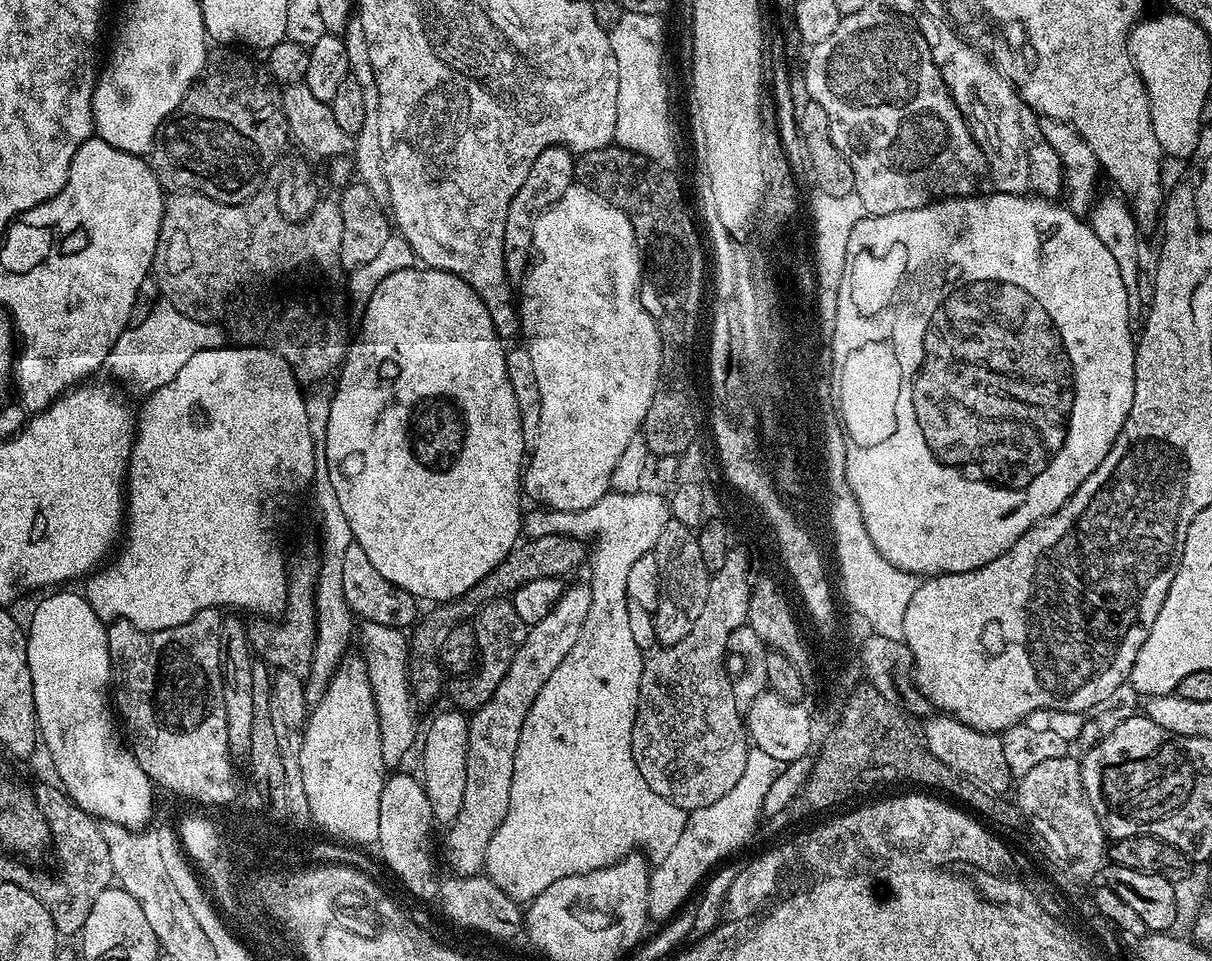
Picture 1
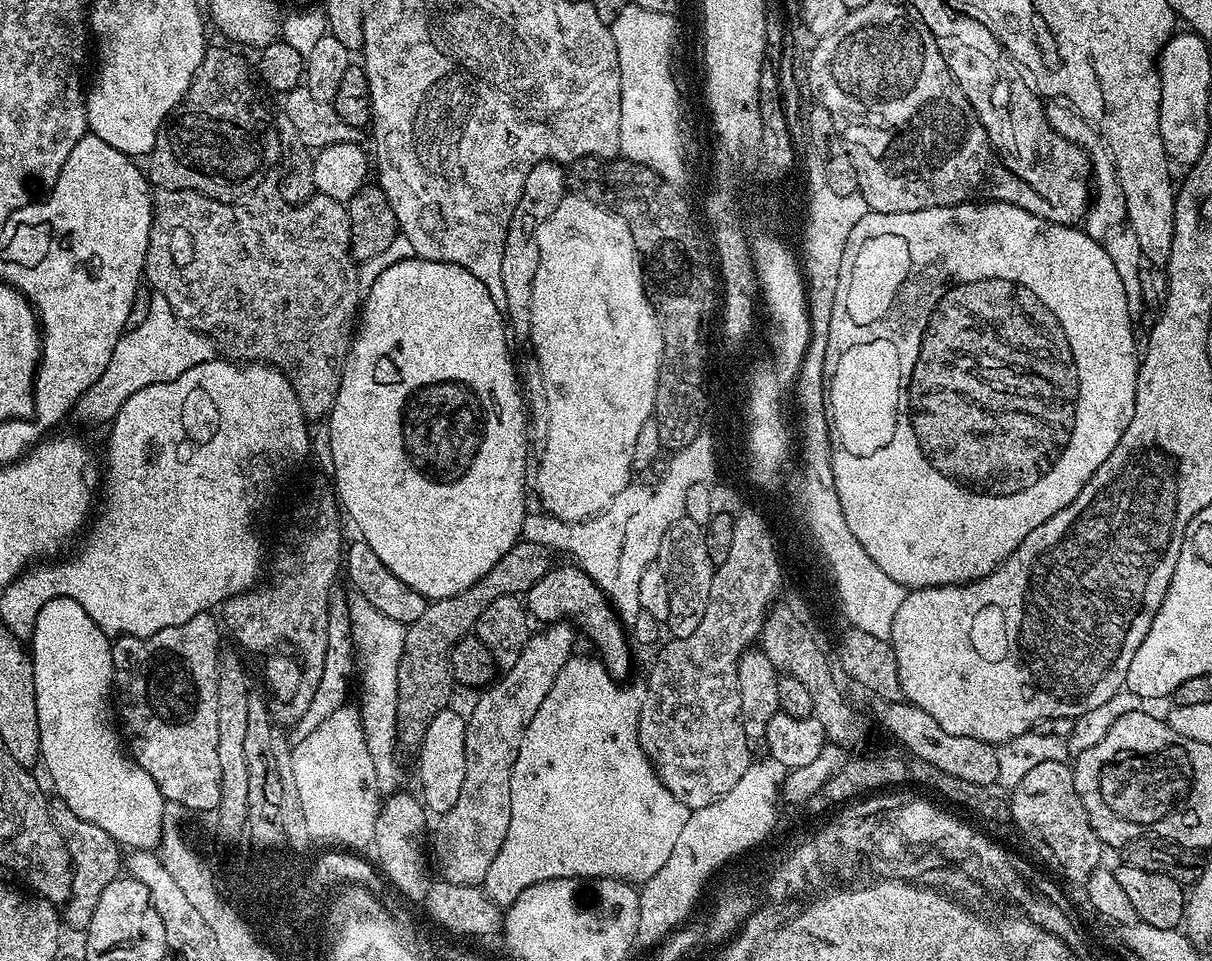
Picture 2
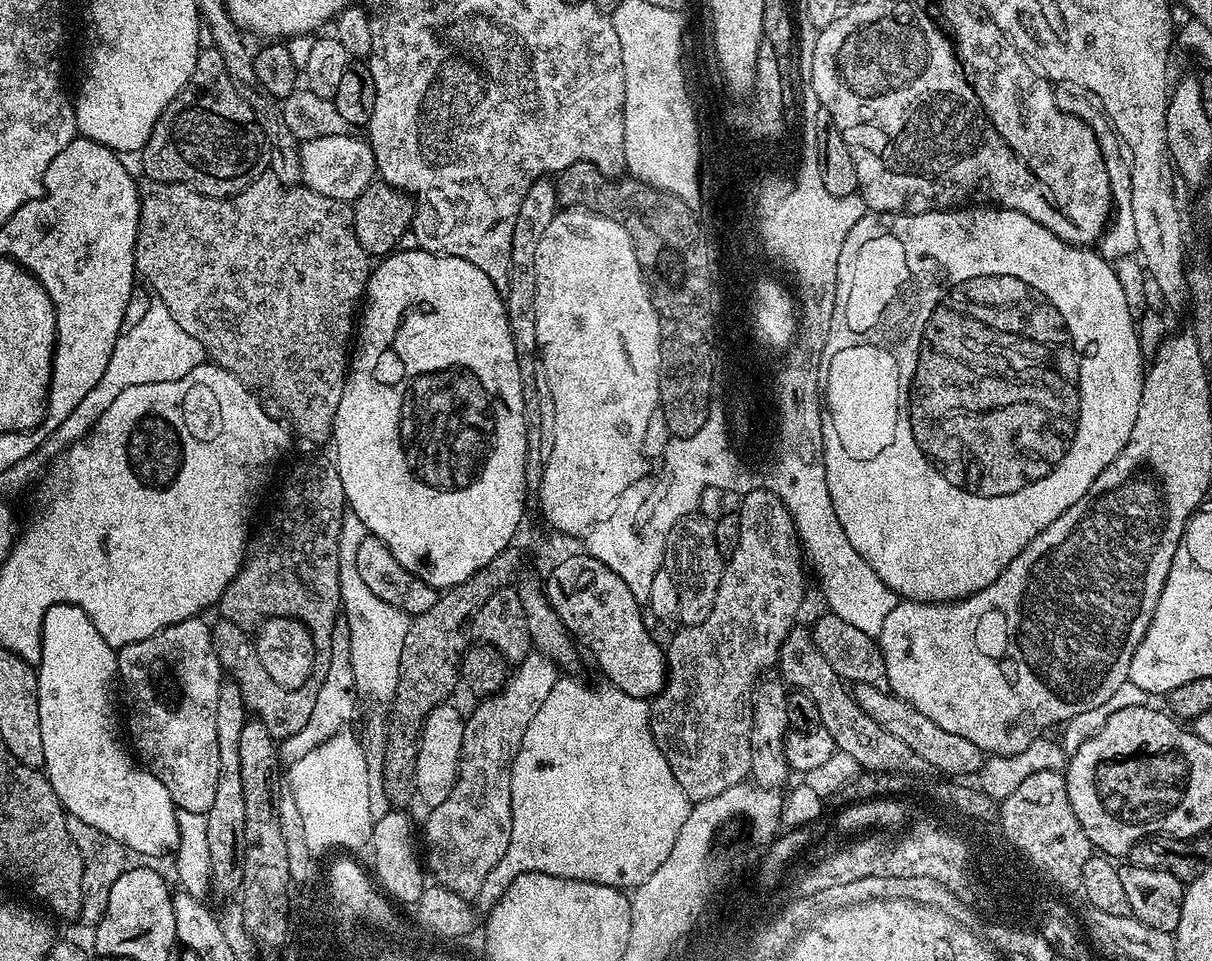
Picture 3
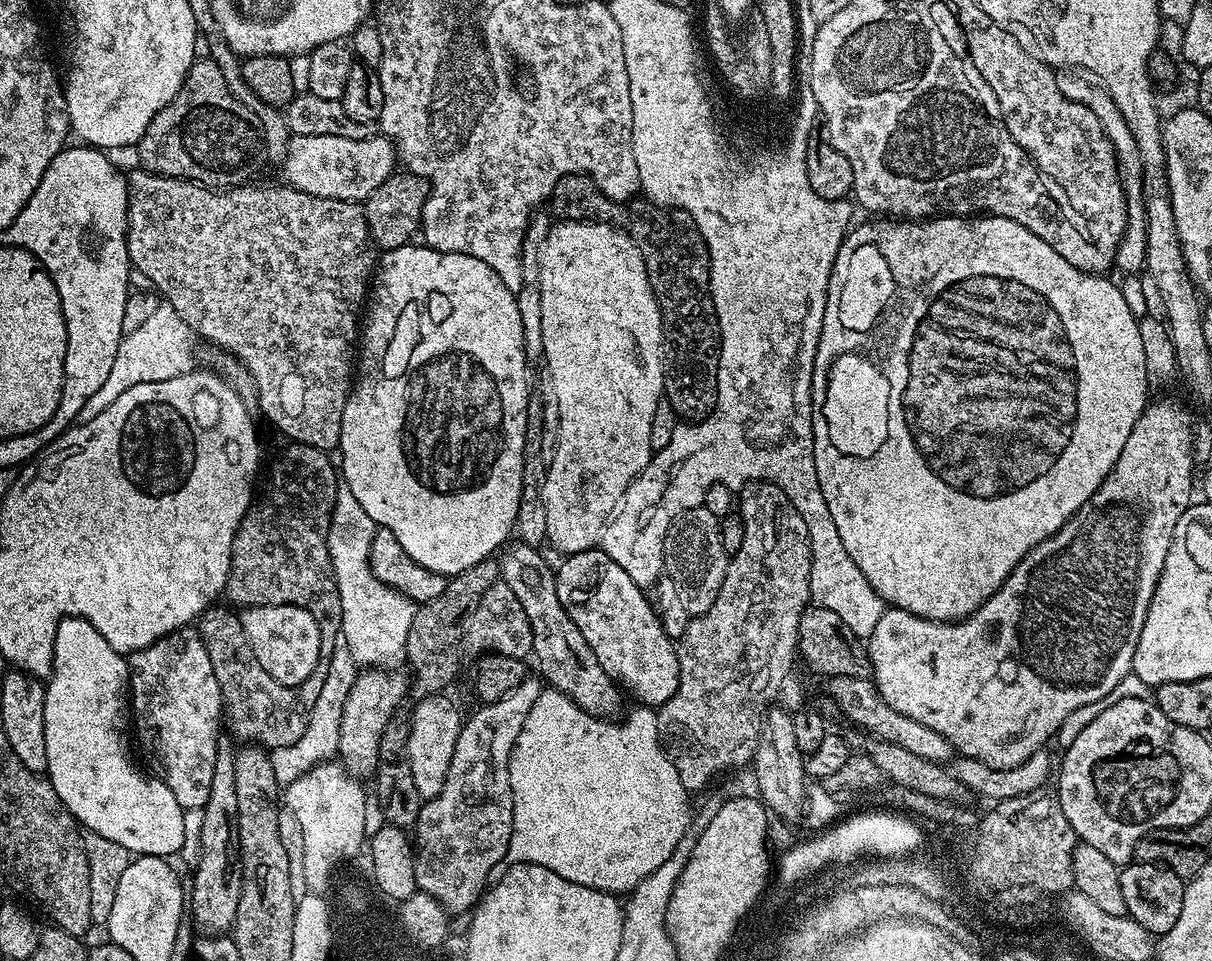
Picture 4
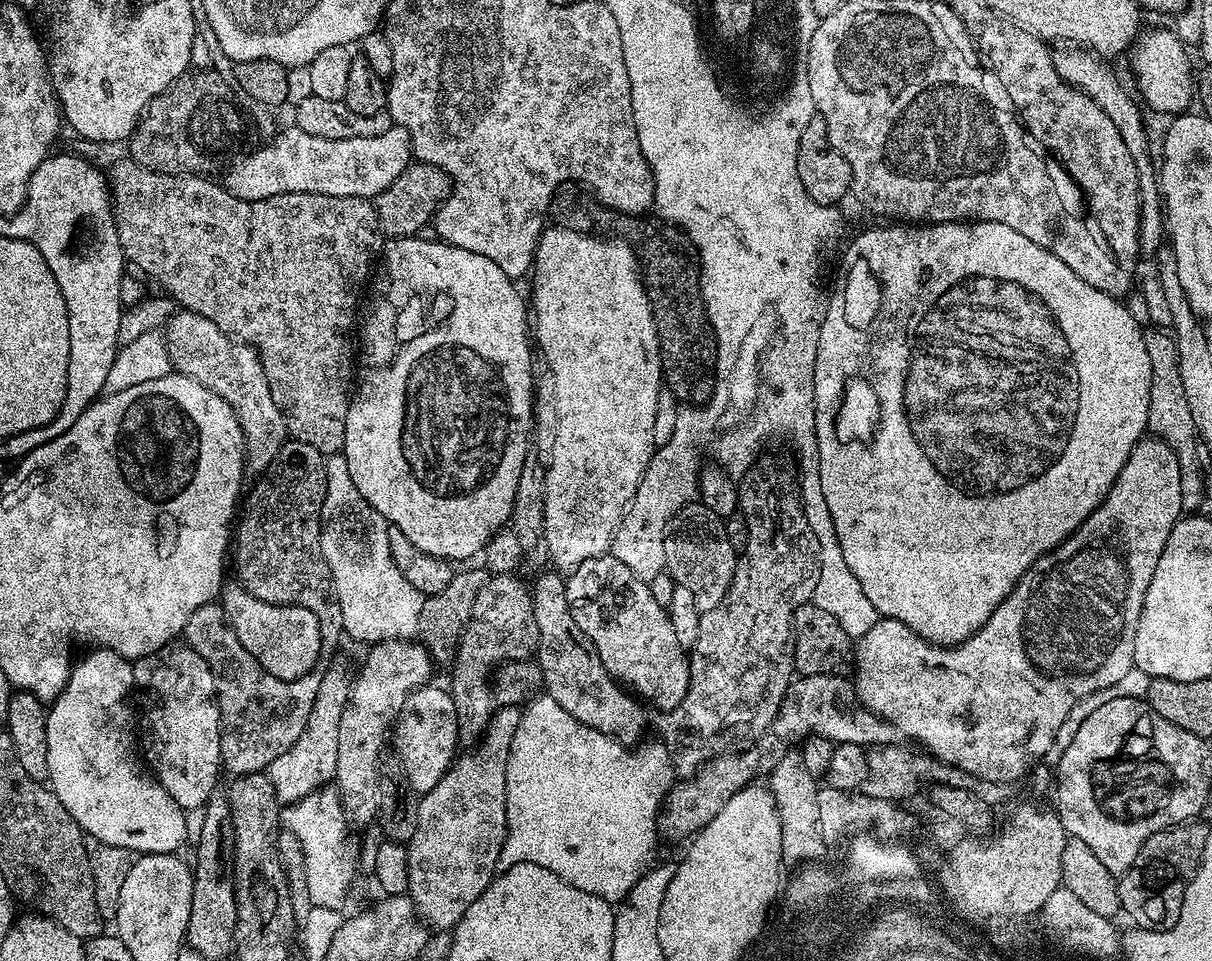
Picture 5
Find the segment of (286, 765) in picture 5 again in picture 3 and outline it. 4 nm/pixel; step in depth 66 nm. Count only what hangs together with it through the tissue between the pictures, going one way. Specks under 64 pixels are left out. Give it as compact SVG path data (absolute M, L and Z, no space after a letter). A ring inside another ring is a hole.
M342 618L337 619L337 624L330 628L330 643L327 645L328 665L322 668L320 683L315 685L316 697L312 700L312 709L308 712L308 717L303 717L302 723L297 731L282 741L279 741L278 751L281 761L285 765L298 762L298 758L303 758L305 754L310 754L314 746L322 746L326 738L334 734L345 731L346 726L352 720L352 715L356 712L356 700L358 693L354 682L354 666L350 666L350 630L348 623Z

